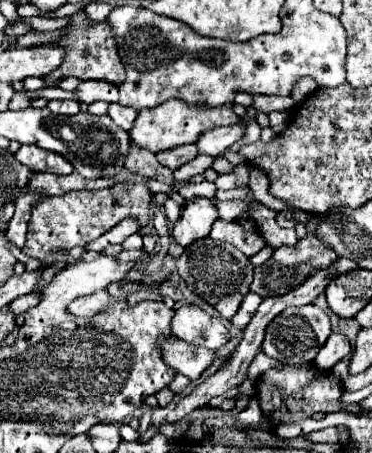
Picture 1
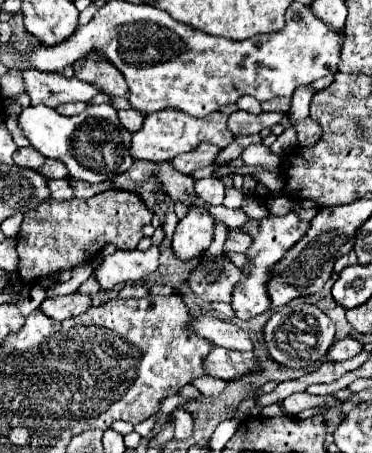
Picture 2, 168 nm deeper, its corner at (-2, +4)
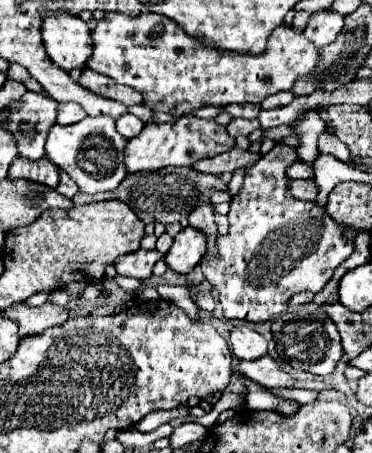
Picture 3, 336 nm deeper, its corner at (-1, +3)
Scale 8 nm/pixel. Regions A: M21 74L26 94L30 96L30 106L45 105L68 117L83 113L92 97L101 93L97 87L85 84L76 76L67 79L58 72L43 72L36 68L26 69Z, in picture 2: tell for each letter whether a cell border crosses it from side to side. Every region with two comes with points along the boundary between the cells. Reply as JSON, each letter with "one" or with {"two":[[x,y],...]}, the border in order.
{"A":{"two":[[87,103],[71,101],[60,104],[57,108]]}}

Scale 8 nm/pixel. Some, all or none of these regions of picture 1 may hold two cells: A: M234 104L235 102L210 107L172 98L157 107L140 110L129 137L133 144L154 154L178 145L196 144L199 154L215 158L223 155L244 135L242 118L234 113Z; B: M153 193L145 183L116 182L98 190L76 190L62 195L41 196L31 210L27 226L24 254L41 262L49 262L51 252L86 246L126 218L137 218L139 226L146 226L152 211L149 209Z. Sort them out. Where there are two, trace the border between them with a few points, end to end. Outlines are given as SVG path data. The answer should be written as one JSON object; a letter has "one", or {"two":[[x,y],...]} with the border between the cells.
{"A":{"two":[[241,121],[206,129],[198,136],[195,143]]},"B":"one"}

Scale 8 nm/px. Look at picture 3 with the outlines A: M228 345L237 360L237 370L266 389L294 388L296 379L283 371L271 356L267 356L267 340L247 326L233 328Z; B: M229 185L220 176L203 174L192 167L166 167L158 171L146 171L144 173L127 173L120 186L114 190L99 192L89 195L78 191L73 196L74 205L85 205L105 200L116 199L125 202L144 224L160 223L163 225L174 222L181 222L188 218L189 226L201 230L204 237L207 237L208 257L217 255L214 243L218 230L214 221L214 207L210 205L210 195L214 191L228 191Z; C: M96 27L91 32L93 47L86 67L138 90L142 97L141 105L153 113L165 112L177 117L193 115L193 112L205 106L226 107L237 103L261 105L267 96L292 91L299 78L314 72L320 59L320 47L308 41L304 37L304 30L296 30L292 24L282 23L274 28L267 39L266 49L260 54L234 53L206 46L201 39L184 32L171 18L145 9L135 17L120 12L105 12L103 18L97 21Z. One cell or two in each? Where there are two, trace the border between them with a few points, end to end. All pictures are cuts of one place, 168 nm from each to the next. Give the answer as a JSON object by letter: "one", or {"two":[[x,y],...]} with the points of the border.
{"A":{"two":[[266,355],[256,357],[253,360],[239,359]]},"B":{"two":[[209,203],[198,203],[187,214],[188,217]]},"C":"one"}

